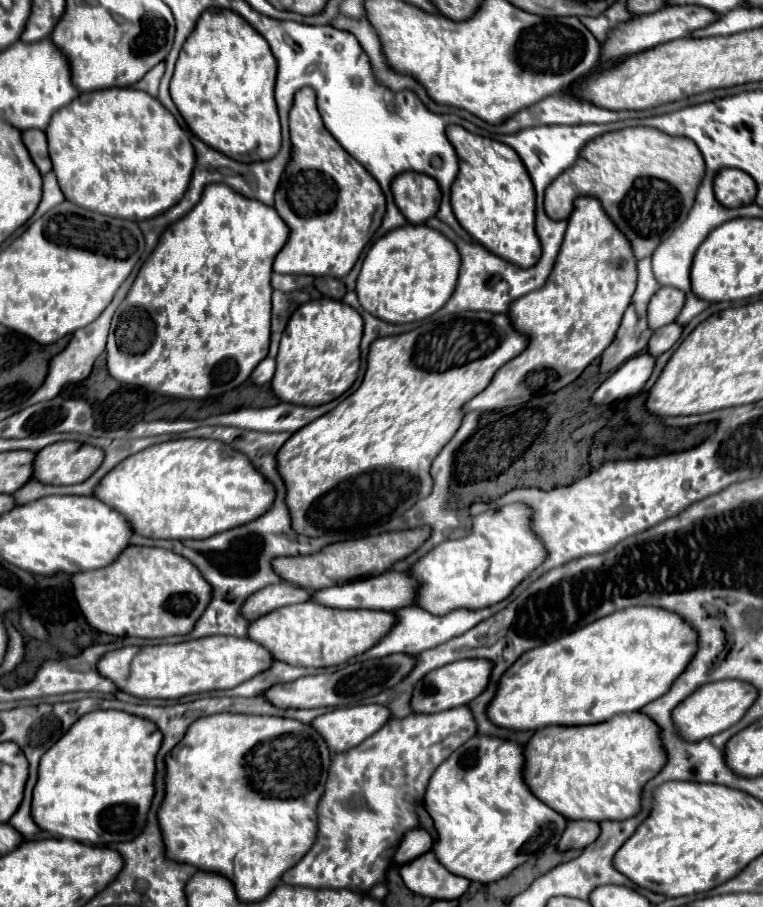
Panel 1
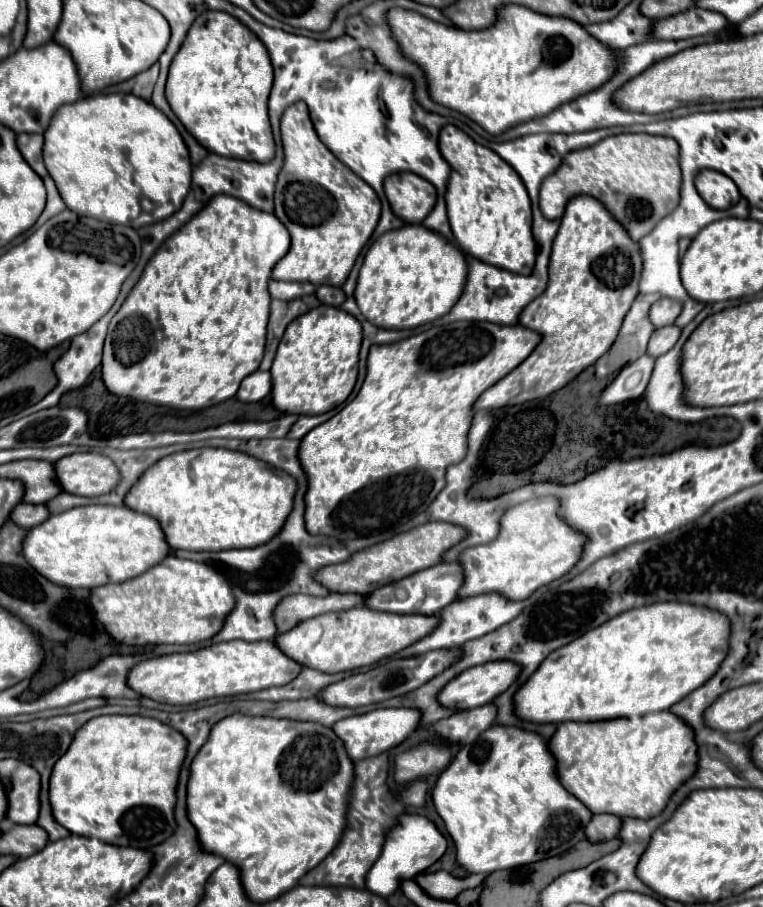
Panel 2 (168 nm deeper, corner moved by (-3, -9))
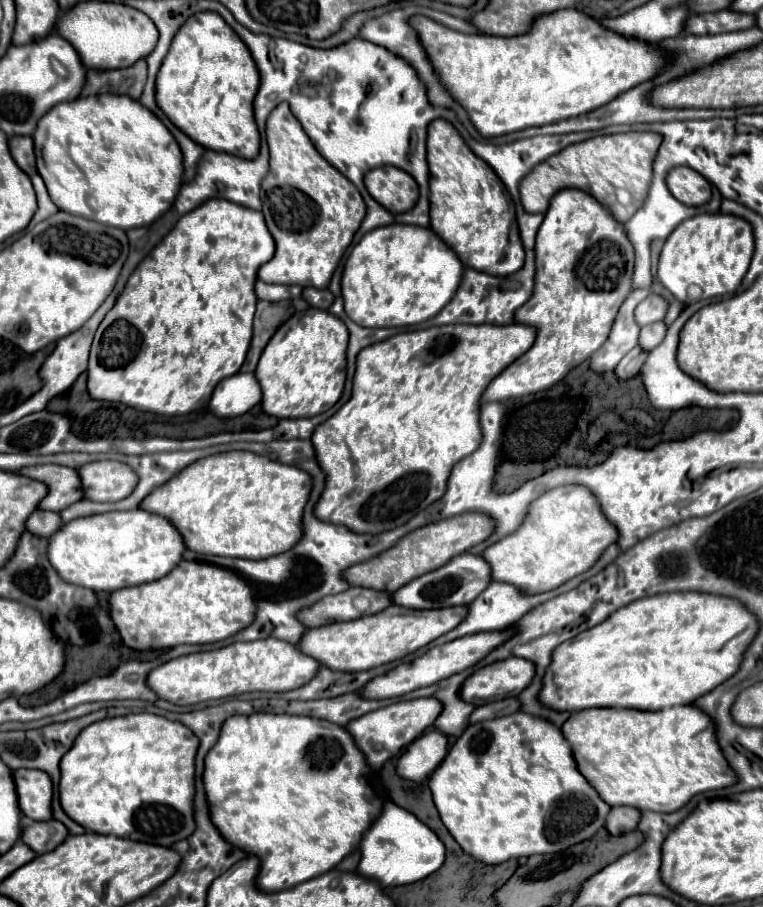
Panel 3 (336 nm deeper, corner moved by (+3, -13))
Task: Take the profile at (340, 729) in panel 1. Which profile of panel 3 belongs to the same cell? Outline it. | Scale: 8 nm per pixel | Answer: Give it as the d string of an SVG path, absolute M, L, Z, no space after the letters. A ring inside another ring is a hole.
M409 699L399 701L393 705L387 705L383 709L371 711L347 725L349 733L355 737L357 747L365 753L369 765L373 769L379 769L389 757L397 755L403 747L407 747L413 739L417 739L429 725L433 725L433 719L443 711L439 699Z

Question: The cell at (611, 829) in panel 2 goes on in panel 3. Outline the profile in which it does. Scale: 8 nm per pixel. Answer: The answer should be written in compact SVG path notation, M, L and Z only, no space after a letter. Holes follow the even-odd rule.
M613 807L607 817L607 829L611 835L621 835L627 831L635 831L641 821L641 811L635 807Z

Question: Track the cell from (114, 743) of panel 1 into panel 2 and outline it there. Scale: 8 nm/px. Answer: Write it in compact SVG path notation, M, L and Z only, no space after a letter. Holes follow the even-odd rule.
M107 715L87 721L49 779L53 819L69 833L119 847L147 849L175 831L175 787L187 741L157 719Z

